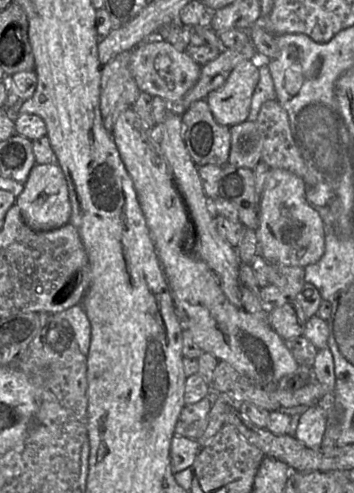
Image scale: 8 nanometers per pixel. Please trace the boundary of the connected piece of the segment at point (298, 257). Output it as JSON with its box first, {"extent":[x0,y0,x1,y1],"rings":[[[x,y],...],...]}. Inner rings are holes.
{"extent":[256,168,325,267],"rings":[[[270,168],[259,206],[256,232],[257,254],[269,263],[306,267],[318,262],[325,251],[325,225],[319,212],[308,203],[306,184],[287,170]]]}

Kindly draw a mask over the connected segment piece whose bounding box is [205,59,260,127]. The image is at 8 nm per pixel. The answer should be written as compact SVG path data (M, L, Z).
M257 59L240 62L226 81L207 95L205 100L219 124L231 127L248 119L259 63Z

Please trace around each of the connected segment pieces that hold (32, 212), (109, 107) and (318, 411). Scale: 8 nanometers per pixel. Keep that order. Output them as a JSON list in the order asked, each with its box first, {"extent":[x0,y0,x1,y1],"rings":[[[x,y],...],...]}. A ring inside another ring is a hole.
[{"extent":[16,164,71,231],"rings":[[[35,164],[31,169],[22,193],[16,198],[25,223],[36,231],[60,228],[70,221],[71,204],[68,186],[62,169],[57,164]]]},{"extent":[100,53,140,132],"rings":[[[119,53],[102,66],[100,111],[108,132],[112,132],[120,112],[131,107],[140,93],[129,68],[131,53]]]},{"extent":[293,404,326,449],"rings":[[[315,404],[296,419],[293,436],[304,446],[319,449],[324,445],[326,425],[326,411]]]}]

